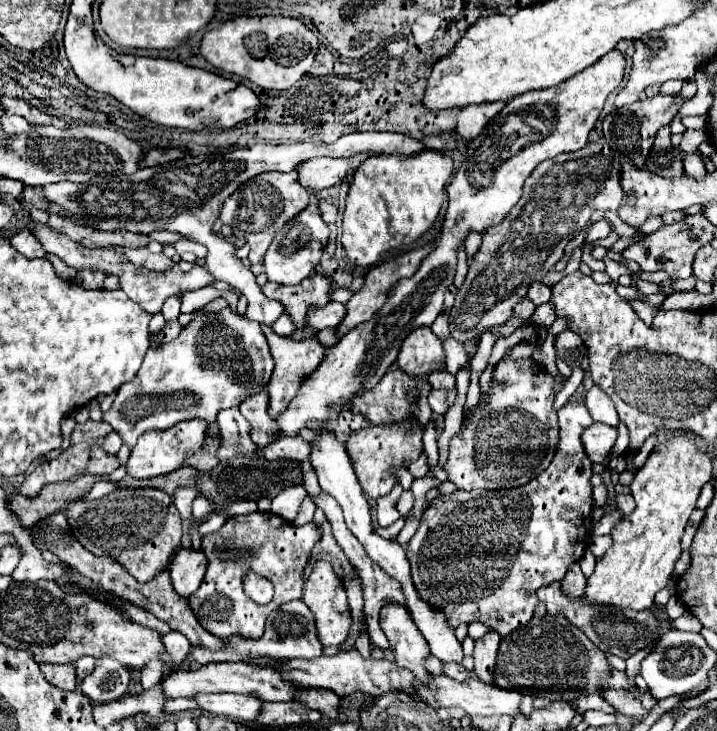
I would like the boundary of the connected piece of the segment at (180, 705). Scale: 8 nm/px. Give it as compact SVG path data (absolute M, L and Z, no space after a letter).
M190 698L169 699L165 703L165 712L167 714L173 714L184 710L193 710L197 707L197 703Z

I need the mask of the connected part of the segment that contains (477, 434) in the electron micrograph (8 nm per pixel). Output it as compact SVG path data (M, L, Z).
M505 356L495 368L493 368L493 378L491 378L491 390L489 390L489 396L487 398L479 398L479 404L473 408L473 412L469 412L469 418L461 424L461 430L451 438L449 442L449 452L447 452L447 462L445 462L445 472L449 476L449 480L461 488L461 490L475 490L475 488L513 488L513 486L523 486L527 484L531 478L539 476L547 466L549 462L553 460L555 456L555 448L559 444L559 422L557 422L557 410L553 408L553 402L555 402L555 386L563 386L565 384L565 378L561 374L553 376L549 374L545 368L539 368L537 362L533 358L521 358L521 360L513 360L509 356Z

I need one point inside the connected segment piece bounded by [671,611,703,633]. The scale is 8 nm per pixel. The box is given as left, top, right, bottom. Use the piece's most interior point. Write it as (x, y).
(687, 622)

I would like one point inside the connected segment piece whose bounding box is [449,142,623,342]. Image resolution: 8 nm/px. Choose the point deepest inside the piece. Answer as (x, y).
(558, 199)

